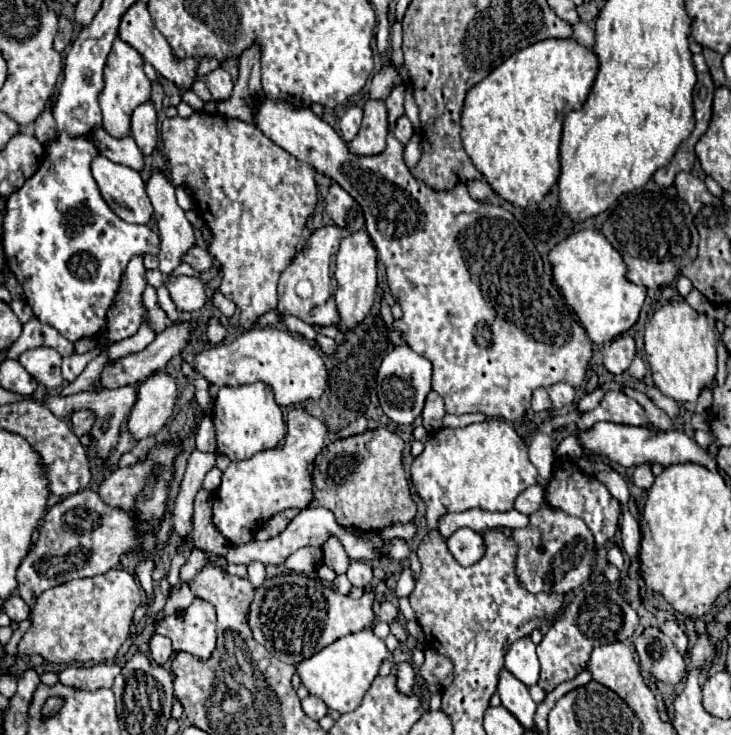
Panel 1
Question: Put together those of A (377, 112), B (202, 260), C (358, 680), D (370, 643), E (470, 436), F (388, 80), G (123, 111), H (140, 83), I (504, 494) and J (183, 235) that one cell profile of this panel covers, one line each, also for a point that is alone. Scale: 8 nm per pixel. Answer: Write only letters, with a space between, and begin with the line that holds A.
A
B
C D
E I
F
G H
J

